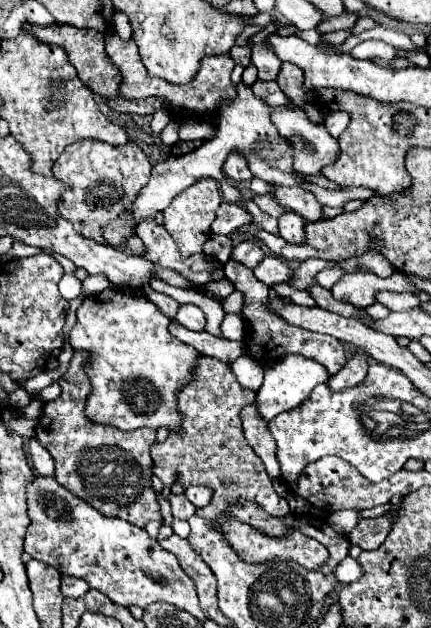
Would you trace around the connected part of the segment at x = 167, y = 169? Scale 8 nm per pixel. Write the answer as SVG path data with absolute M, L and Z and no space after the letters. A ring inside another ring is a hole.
M242 83L238 85L238 97L234 99L234 103L226 105L222 111L218 111L218 119L220 119L220 123L218 123L218 133L214 139L206 141L196 151L190 151L184 155L170 155L168 159L164 159L152 167L152 177L150 177L148 185L142 187L140 193L136 195L134 205L128 211L124 211L124 215L120 215L120 219L116 219L116 223L108 223L108 227L104 227L104 239L108 245L118 247L120 243L124 243L124 239L130 239L132 235L136 235L136 227L144 219L154 219L156 213L164 211L180 191L184 191L186 187L190 187L198 179L212 177L216 181L224 181L224 175L220 175L220 169L232 149L238 149L248 159L254 177L258 177L266 183L282 185L282 187L304 187L304 189L312 191L314 197L328 207L342 207L342 203L346 203L346 201L352 201L352 199L364 201L364 199L378 195L366 187L322 189L316 185L302 183L302 179L298 175L294 175L294 169L292 169L292 147L288 145L286 139L282 139L278 135L276 127L270 121L270 107L264 101L260 101L258 97L254 97L252 89Z

